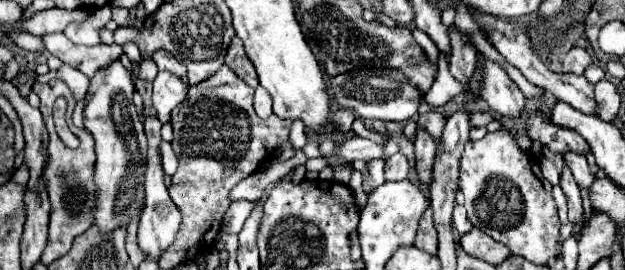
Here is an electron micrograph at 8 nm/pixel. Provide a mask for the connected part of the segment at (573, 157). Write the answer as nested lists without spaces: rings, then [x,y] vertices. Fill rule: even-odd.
[[[566,151],[566,153],[562,153],[562,157],[566,159],[566,165],[570,167],[576,183],[578,183],[584,191],[588,191],[588,185],[592,185],[594,175],[592,175],[590,169],[588,169],[586,157],[584,157],[582,153],[576,153],[576,151]]]

